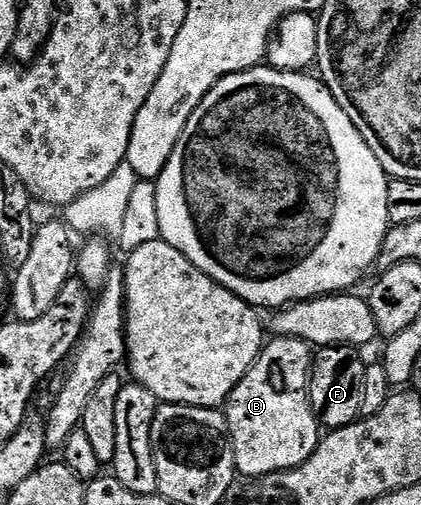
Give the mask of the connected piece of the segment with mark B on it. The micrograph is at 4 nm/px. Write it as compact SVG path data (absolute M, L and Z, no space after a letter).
M292 337L271 338L263 346L258 359L250 366L248 373L232 389L230 398L224 404L224 414L228 421L230 440L234 450L234 470L242 475L277 476L284 471L299 467L318 448L317 429L320 426L314 411L310 408L310 368L312 348L310 344Z

